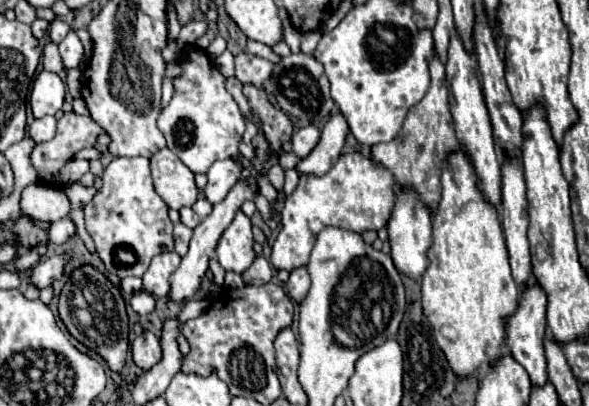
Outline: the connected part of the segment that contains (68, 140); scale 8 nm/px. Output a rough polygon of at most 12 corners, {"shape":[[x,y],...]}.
{"shape":[[65,113],[57,135],[39,143],[31,163],[51,179],[79,149],[93,147],[103,129]]}

